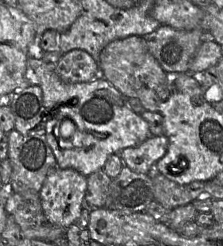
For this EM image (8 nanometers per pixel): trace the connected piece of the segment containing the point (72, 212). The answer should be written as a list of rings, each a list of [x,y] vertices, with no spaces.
[[[58,167],[50,171],[39,191],[47,220],[64,228],[74,224],[84,209],[86,189],[87,176],[78,171]]]

